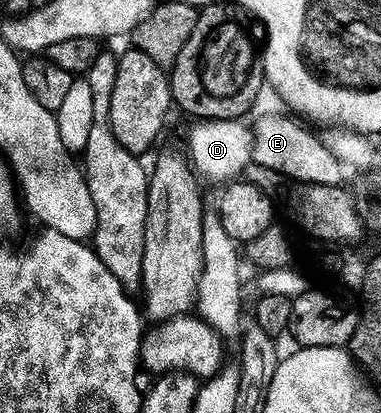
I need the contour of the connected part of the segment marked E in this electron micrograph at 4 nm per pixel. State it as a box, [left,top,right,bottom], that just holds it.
[251,117,343,185]

